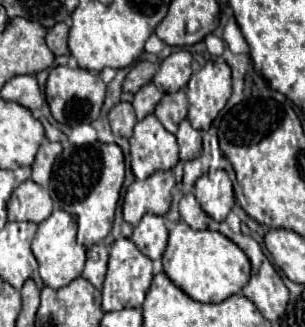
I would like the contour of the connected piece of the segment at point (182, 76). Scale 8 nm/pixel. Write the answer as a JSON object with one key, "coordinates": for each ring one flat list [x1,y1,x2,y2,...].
{"coordinates":[[188,50,172,52,162,64,160,70,154,76,154,86,160,92,178,92,184,88,192,76,192,54]]}

